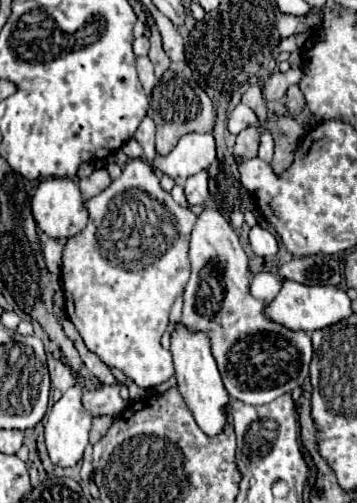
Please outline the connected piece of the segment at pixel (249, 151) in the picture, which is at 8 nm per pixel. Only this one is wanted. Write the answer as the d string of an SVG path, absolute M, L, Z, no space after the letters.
M251 127L251 129L245 129L243 133L237 135L237 143L233 147L233 153L239 161L241 161L241 157L255 157L257 145L259 145L259 133L257 133L257 127Z

